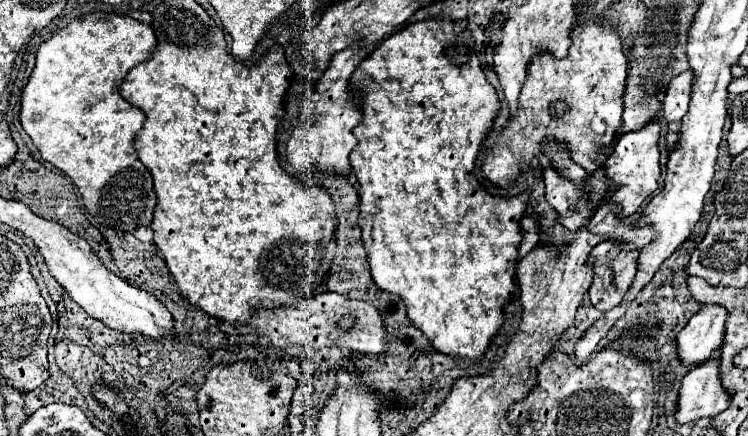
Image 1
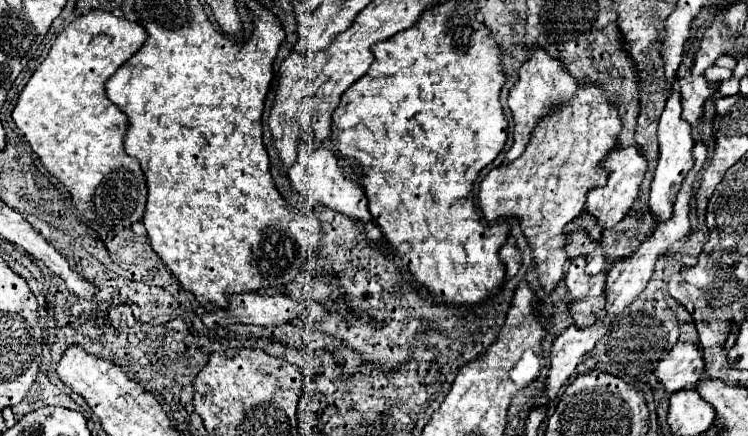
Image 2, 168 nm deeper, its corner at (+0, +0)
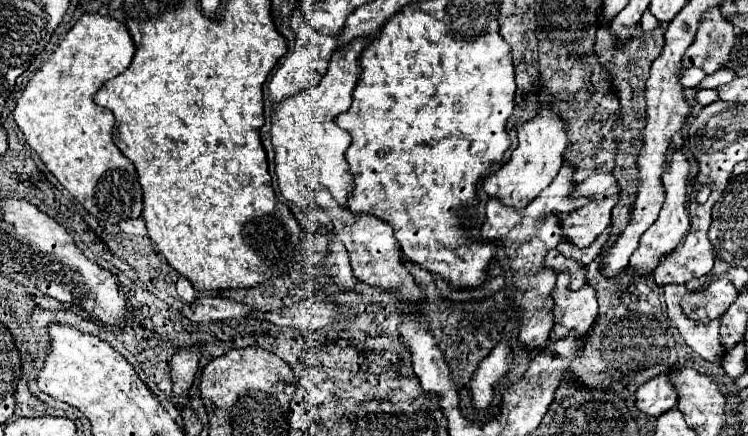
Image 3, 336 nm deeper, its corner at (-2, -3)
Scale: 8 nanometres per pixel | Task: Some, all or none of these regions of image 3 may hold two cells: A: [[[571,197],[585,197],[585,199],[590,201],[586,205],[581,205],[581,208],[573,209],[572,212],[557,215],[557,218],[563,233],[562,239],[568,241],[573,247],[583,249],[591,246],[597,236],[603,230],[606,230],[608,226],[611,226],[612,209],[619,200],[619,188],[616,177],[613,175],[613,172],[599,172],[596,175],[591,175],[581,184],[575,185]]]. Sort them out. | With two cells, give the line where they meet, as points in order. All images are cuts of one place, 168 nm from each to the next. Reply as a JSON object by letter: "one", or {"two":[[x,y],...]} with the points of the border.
{"A":"one"}

